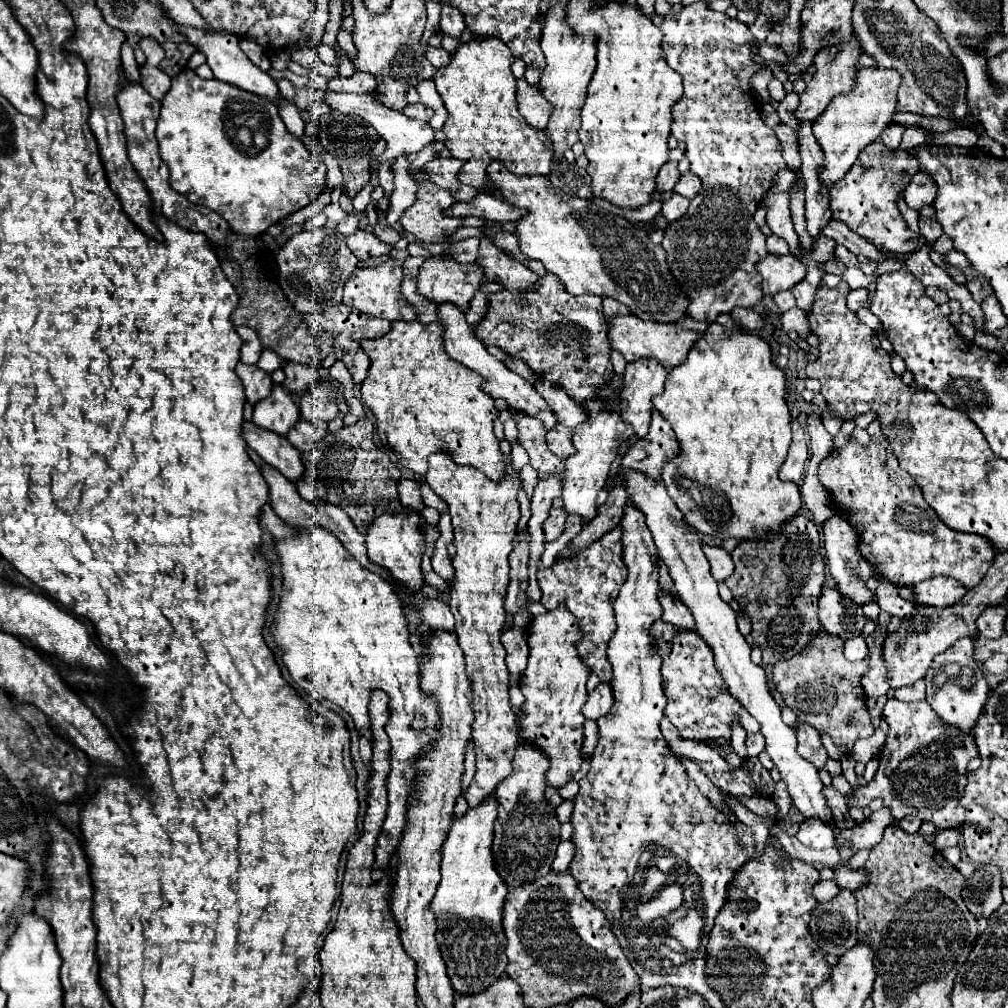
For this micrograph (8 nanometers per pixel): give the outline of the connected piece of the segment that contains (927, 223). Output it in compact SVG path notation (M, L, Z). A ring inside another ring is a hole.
M919 217L919 227L921 227L921 235L923 235L929 243L937 241L937 239L941 237L941 233L943 233L943 229L941 229L941 225L939 225L937 219Z

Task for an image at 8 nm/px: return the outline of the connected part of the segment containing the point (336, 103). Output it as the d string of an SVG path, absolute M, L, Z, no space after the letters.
M327 91L325 97L323 97L323 103L327 103L331 109L339 111L339 113L353 113L353 115L359 115L363 117L365 121L369 121L377 133L387 141L387 149L385 153L379 157L381 161L393 161L395 157L403 155L407 149L405 145L411 145L411 155L419 153L427 143L433 143L435 141L435 131L427 125L427 123L421 123L421 121L415 121L415 119L409 119L409 117L403 117L403 113L399 111L393 111L393 109L387 109L373 93L369 95L353 95L353 93L335 93L335 91Z

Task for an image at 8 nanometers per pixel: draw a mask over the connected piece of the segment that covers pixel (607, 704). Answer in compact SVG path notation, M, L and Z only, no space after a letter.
M599 683L599 685L589 693L587 703L583 705L583 715L585 715L585 719L597 721L599 717L603 717L603 715L609 713L611 705L613 705L611 685L609 685L609 683Z

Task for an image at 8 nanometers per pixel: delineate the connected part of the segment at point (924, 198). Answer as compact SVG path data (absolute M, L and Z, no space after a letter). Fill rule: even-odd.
M921 171L917 175L913 175L911 183L907 185L907 189L903 193L905 203L915 211L919 211L925 205L933 205L935 195L937 195L937 185L933 183L933 179L927 173L921 173Z

